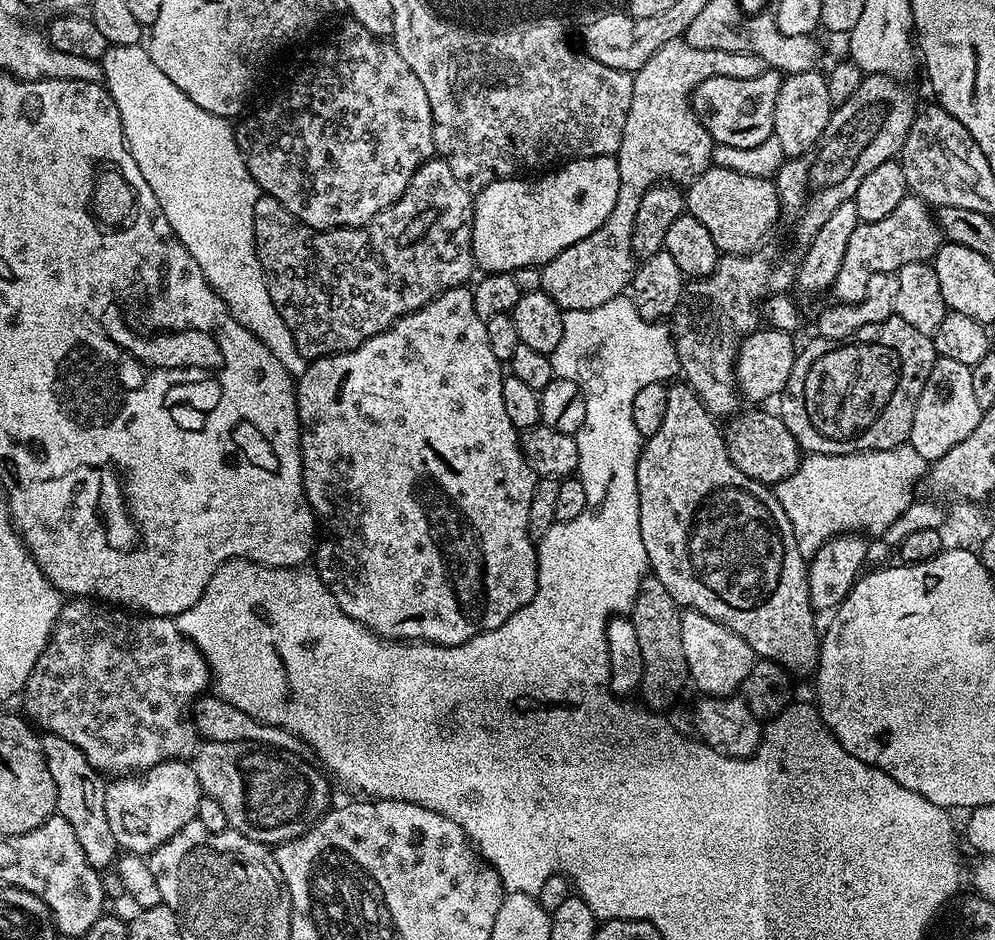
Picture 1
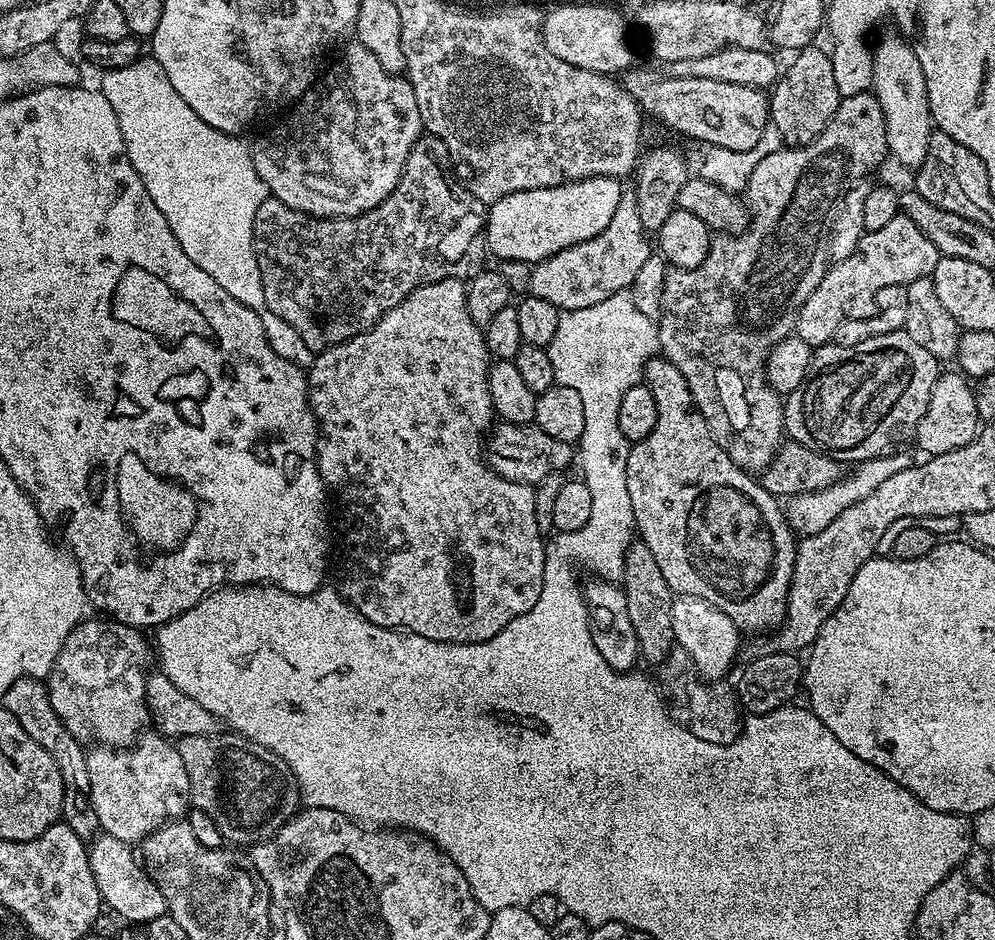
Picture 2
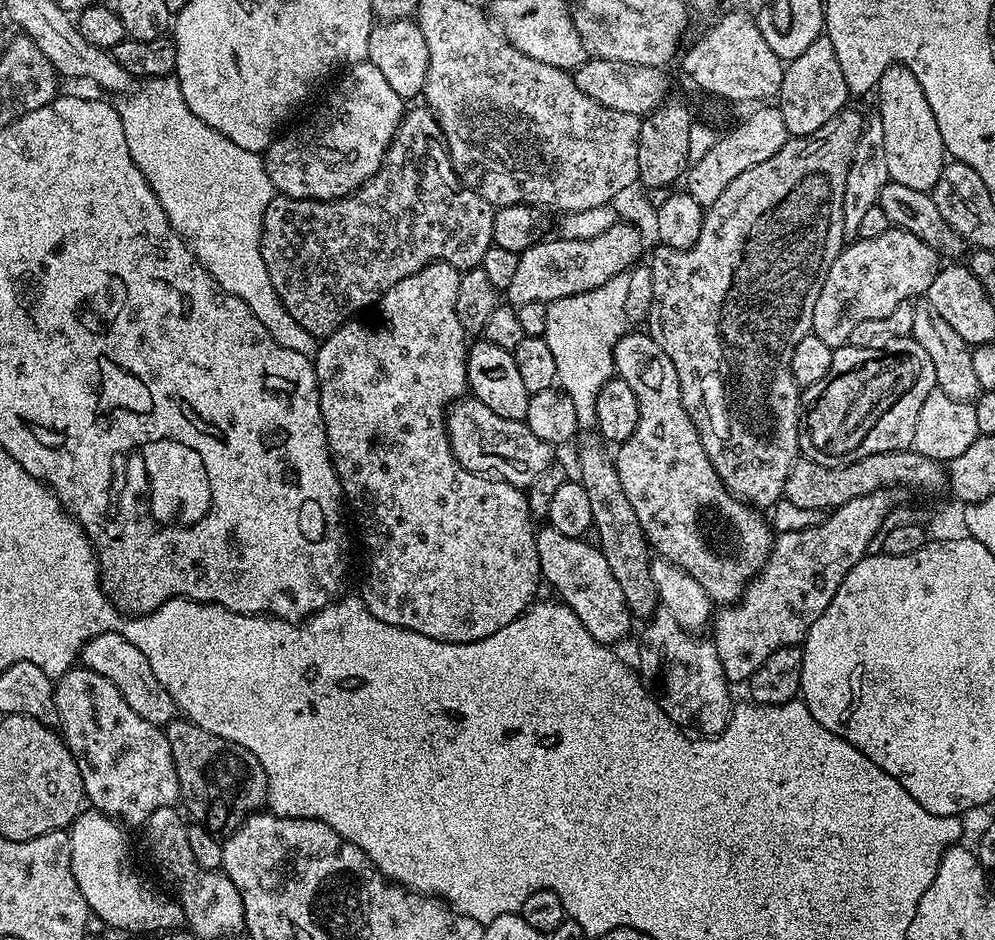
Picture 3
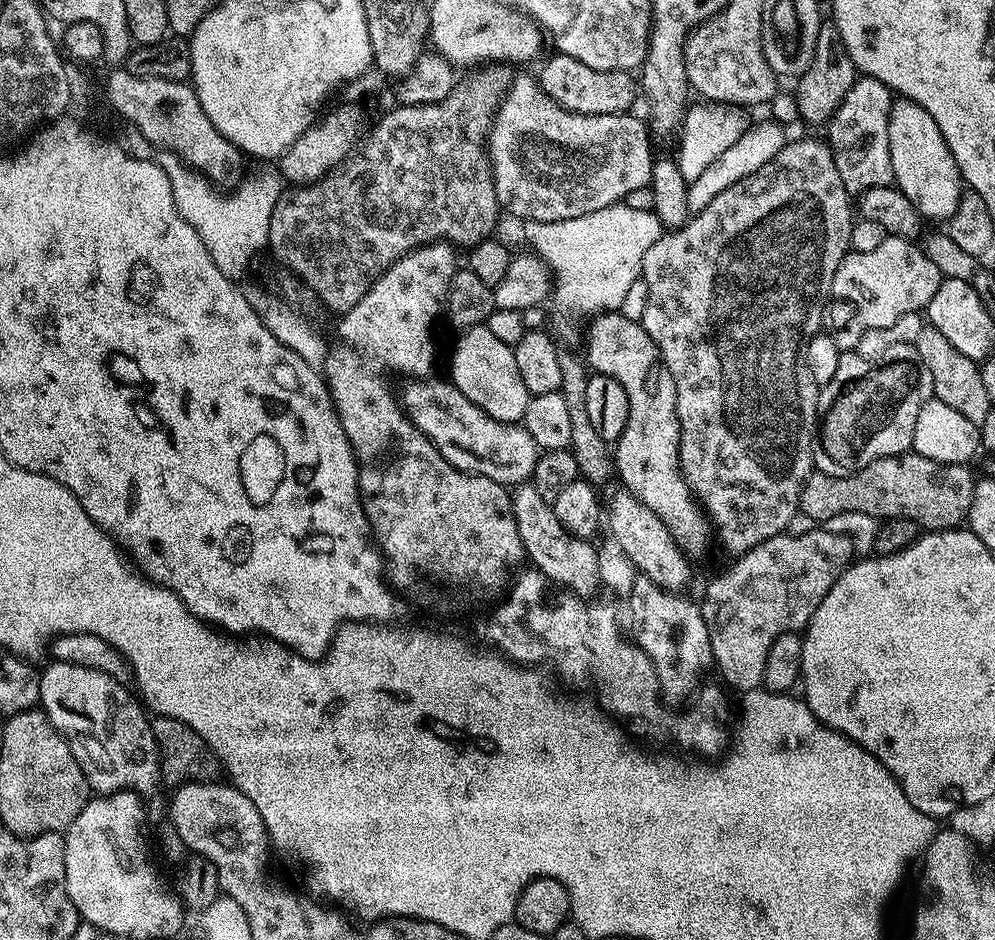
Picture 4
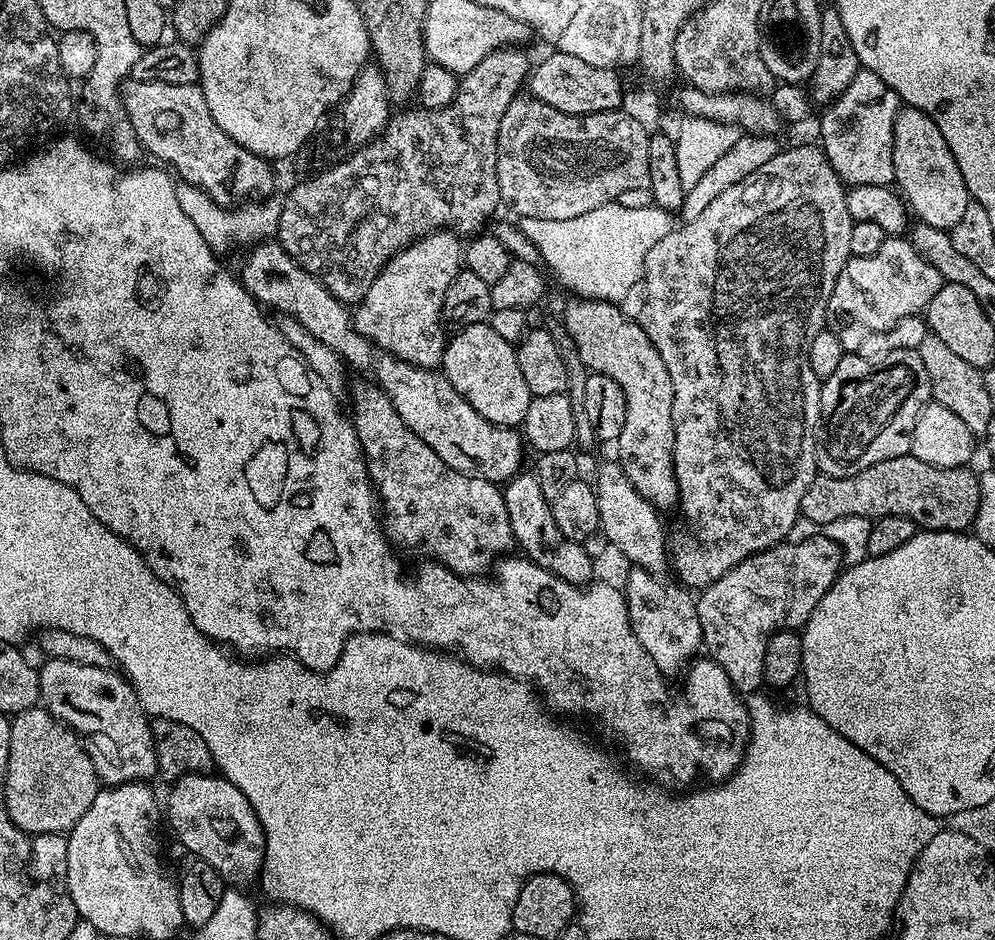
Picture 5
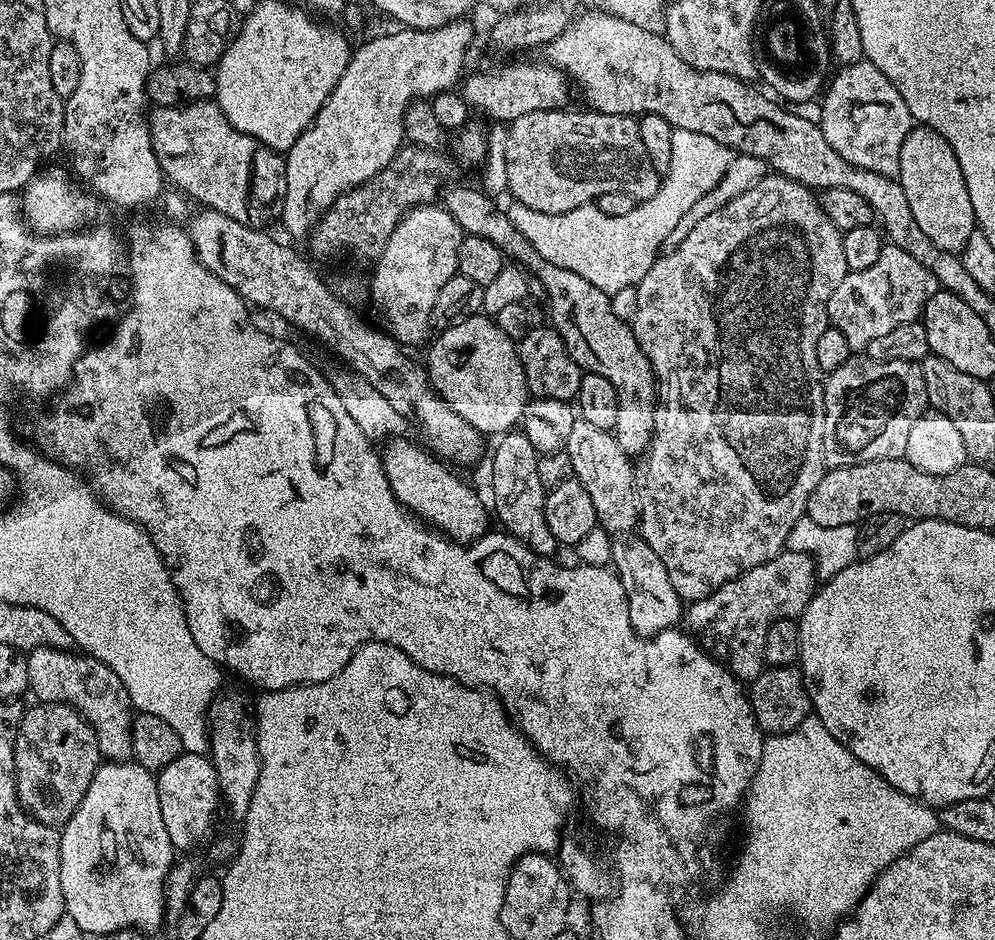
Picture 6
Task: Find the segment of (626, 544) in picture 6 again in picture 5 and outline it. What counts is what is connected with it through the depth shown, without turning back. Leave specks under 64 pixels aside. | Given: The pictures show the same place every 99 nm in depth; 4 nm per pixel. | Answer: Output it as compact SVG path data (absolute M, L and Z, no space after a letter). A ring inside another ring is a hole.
M632 566L622 591L628 602L630 626L638 642L654 658L660 672L671 674L701 651L702 626L698 622L697 597L679 583L667 584L656 576L659 575L655 571Z

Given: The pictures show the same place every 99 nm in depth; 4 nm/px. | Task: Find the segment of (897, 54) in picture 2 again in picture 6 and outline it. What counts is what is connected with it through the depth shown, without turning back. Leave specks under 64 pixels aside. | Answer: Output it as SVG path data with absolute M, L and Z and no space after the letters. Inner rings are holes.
M923 126L913 127L906 142L902 142L902 158L900 159L899 182L902 190L906 190L906 199L910 201L910 214L914 214L914 222L938 246L938 250L960 253L966 246L966 238L977 231L978 225L974 206L970 206L970 194L966 190L966 178L962 178L962 166L958 166L958 158L954 158L954 150L950 150L950 142L942 138L934 130Z

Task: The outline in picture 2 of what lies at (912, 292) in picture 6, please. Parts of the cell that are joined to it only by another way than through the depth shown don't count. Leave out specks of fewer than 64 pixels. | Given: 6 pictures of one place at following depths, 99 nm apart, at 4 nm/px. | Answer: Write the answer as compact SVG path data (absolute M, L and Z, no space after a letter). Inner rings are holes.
M903 214L890 218L890 223L882 226L882 230L865 232L864 237L858 242L854 254L850 254L850 258L835 261L829 267L822 282L818 282L814 294L810 294L810 298L806 298L799 314L796 315L795 335L800 336L802 342L806 342L814 350L824 344L833 343L838 326L842 326L842 322L854 318L870 318L876 313L876 292L878 290L899 284L906 286L923 276L931 277L934 266L938 266L940 257L938 246L934 246L934 242L930 242L930 238L926 238L926 234L922 234L922 230L918 230L918 226L914 226L914 222L910 222L910 218L906 218Z

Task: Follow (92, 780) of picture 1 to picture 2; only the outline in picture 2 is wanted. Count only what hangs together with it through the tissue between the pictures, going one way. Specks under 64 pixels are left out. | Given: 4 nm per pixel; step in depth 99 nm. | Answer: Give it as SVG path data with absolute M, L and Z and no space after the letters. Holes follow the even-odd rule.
M34 676L18 678L14 686L10 686L10 690L6 690L2 697L2 707L14 714L14 718L22 722L22 730L26 730L26 734L30 734L30 738L34 738L34 742L38 742L38 746L42 746L42 750L46 750L54 758L54 762L58 762L64 787L60 811L63 823L68 824L70 830L78 834L78 838L85 842L91 841L100 832L100 823L98 814L94 814L94 802L90 798L90 770L86 770L86 748L74 734L70 734L70 730L66 730L62 718L54 714L54 706L50 706L45 681Z

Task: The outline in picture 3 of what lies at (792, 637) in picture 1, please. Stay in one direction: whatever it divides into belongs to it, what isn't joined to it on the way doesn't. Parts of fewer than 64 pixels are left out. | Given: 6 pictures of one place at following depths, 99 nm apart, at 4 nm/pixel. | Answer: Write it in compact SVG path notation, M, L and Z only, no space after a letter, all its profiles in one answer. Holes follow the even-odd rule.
M632 330L617 342L612 357L616 363L615 375L624 380L626 386L634 390L634 398L638 398L638 426L628 441L615 449L614 461L618 479L634 506L645 538L657 557L669 560L690 574L690 578L710 594L713 602L731 606L739 601L752 579L764 569L772 552L774 529L763 511L745 504L720 481L690 414L686 414L682 406L678 370L674 370L674 362L666 358L666 350L662 350L647 331Z

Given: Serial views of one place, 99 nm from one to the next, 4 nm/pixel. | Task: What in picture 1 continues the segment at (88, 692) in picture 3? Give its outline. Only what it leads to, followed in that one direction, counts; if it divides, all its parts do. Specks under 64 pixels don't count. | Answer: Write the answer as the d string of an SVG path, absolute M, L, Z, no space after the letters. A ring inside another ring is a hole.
M187 759L163 760L158 766L149 768L147 772L125 774L107 781L104 789L106 819L110 822L110 830L114 834L117 845L125 853L147 854L153 852L158 846L162 846L162 842L174 838L174 834L178 834L182 826L196 819L201 795L200 783Z

